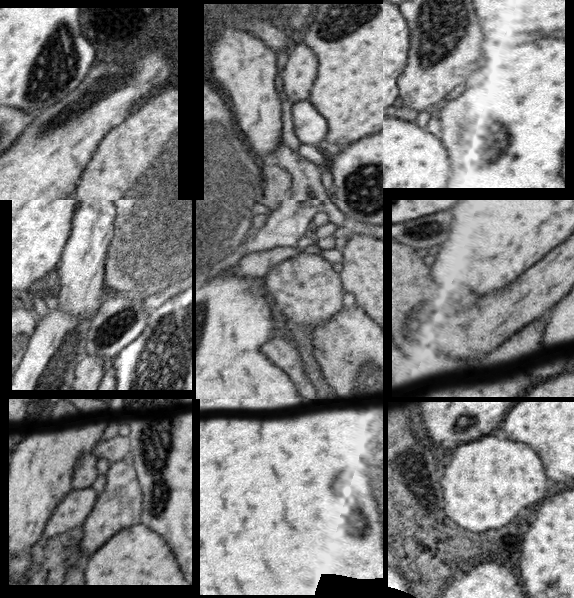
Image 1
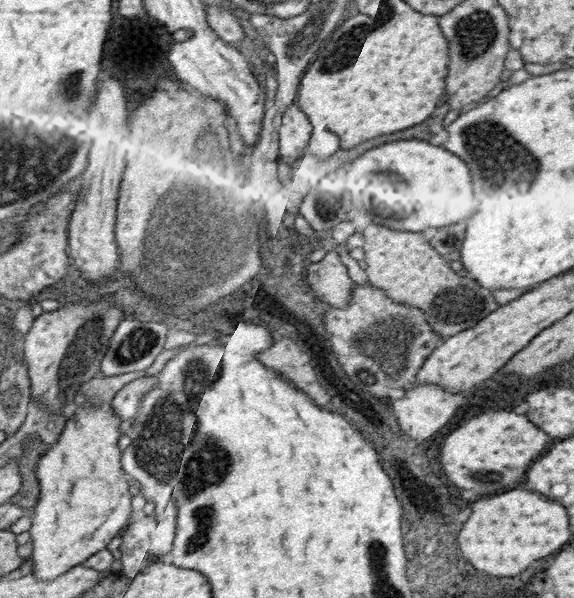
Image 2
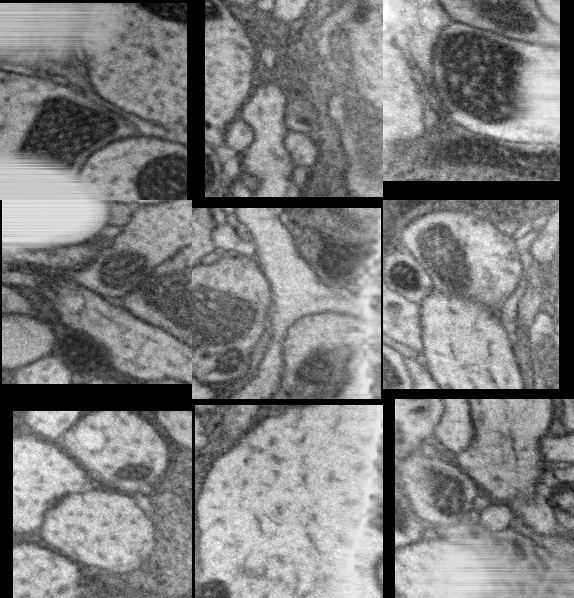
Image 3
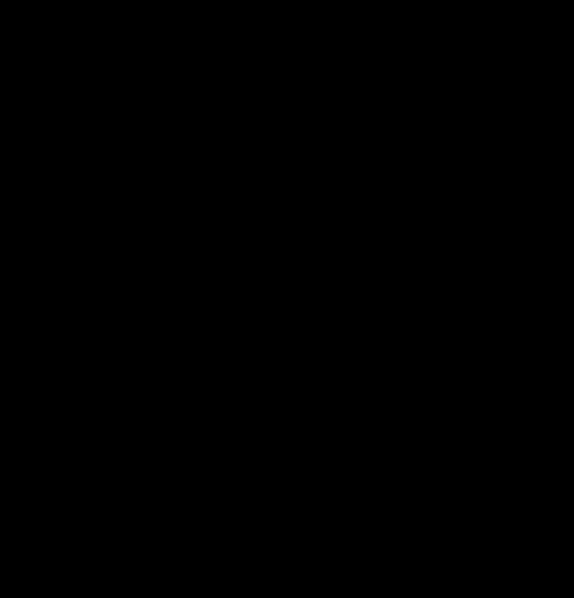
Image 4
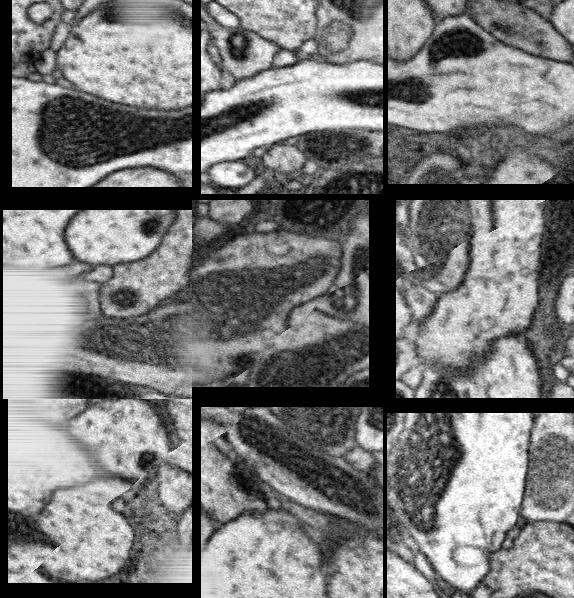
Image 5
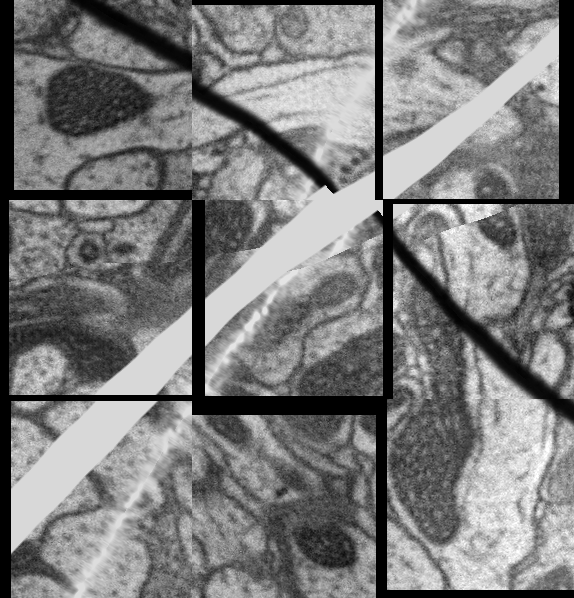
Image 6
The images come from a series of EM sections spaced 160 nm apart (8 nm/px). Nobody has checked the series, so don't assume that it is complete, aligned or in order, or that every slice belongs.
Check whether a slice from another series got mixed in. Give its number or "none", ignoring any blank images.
none

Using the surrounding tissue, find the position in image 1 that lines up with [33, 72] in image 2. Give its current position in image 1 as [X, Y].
[15, 40]

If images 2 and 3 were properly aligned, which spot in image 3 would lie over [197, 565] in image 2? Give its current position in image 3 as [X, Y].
[413, 551]

